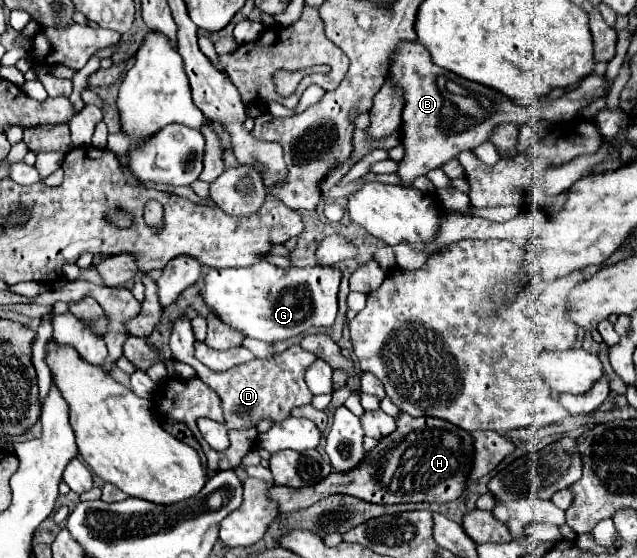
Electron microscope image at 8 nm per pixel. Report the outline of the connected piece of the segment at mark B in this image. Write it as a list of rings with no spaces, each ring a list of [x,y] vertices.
[[[404,40],[396,46],[390,58],[386,80],[392,82],[392,86],[396,86],[396,90],[400,90],[400,96],[404,98],[400,136],[406,154],[398,168],[404,186],[410,186],[418,176],[428,174],[434,168],[442,168],[462,150],[474,150],[476,146],[488,142],[492,130],[502,122],[512,122],[516,126],[522,126],[534,118],[568,122],[578,110],[586,108],[608,90],[608,82],[602,76],[590,74],[578,84],[578,88],[560,98],[544,96],[532,106],[520,106],[494,88],[480,86],[458,76],[452,82],[452,78],[448,78],[448,72],[440,70],[440,66],[430,60],[426,48],[420,42],[410,40]]]

